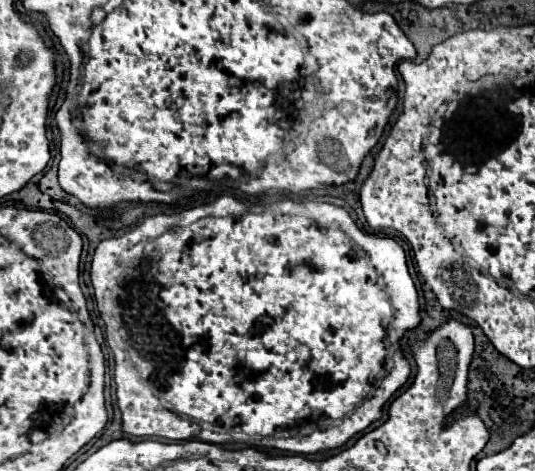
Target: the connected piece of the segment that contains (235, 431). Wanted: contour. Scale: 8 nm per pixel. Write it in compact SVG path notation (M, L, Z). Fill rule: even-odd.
M283 200L275 206L265 206L265 210L259 214L249 212L237 214L233 218L201 218L191 226L173 226L163 234L161 226L165 228L165 216L155 216L139 222L121 238L103 240L95 250L90 270L97 310L105 324L106 343L113 348L115 354L117 404L123 414L123 430L127 434L163 436L169 440L197 438L215 444L245 442L253 448L277 448L293 454L315 454L321 450L337 448L345 444L353 434L365 430L381 416L383 404L407 382L411 370L399 352L399 340L407 330L419 324L419 302L413 278L407 268L405 252L393 238L363 234L347 210L317 200Z

